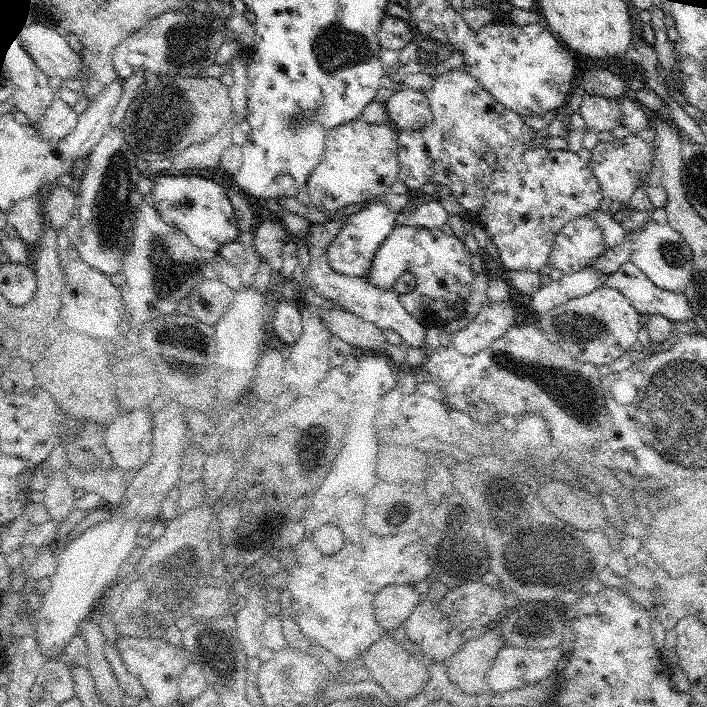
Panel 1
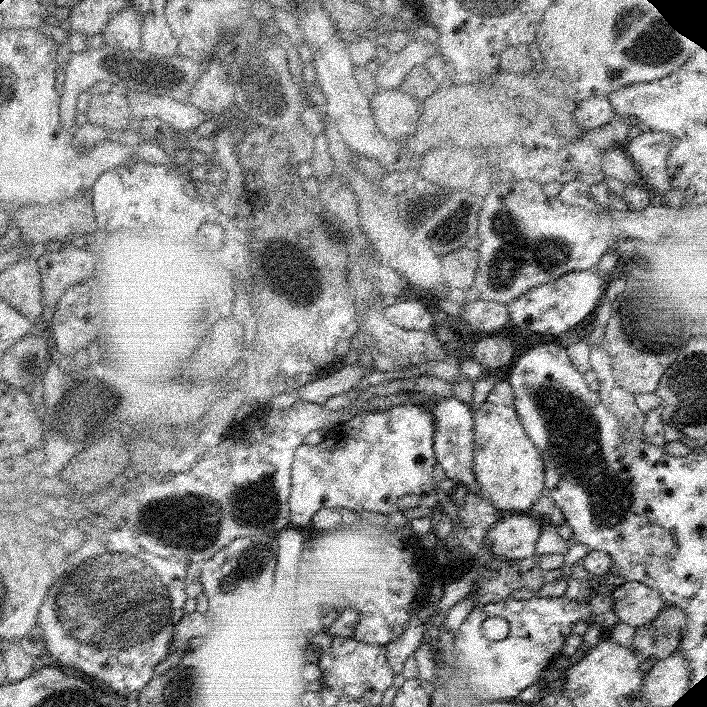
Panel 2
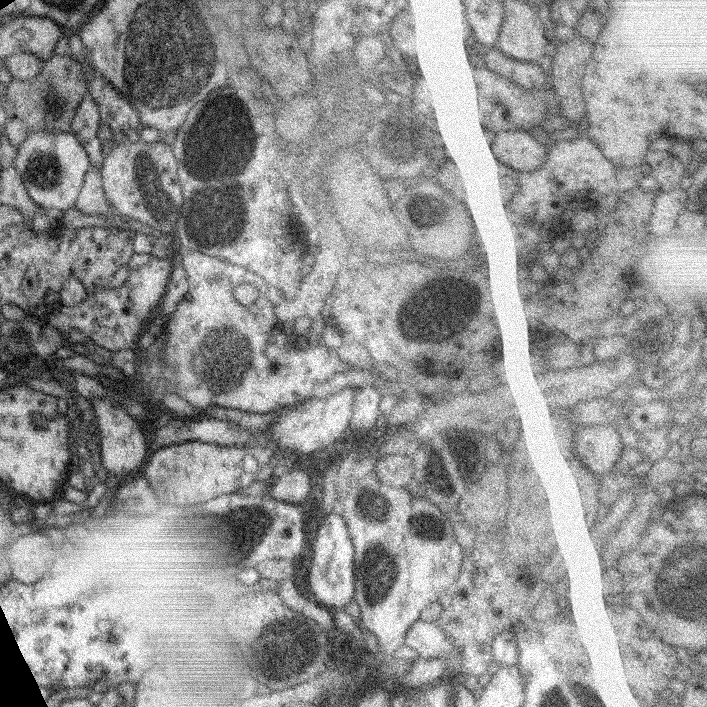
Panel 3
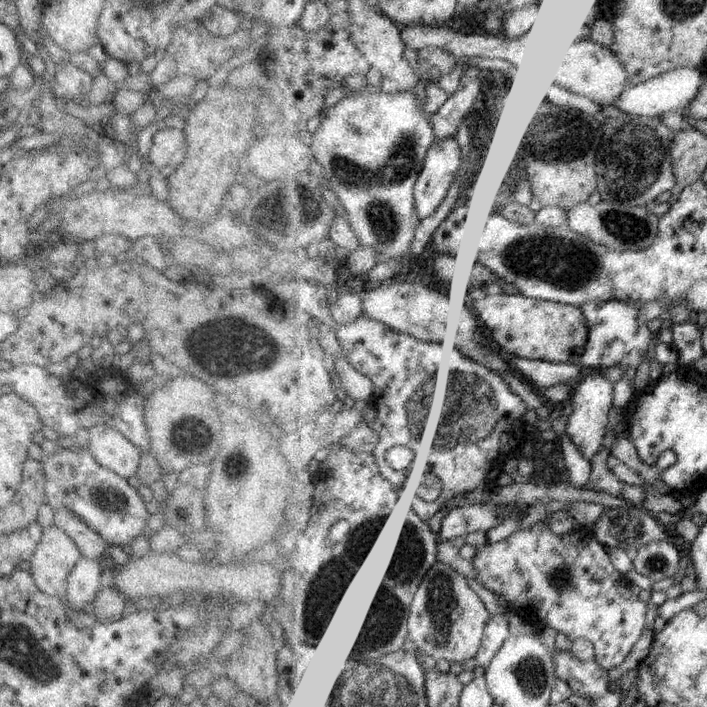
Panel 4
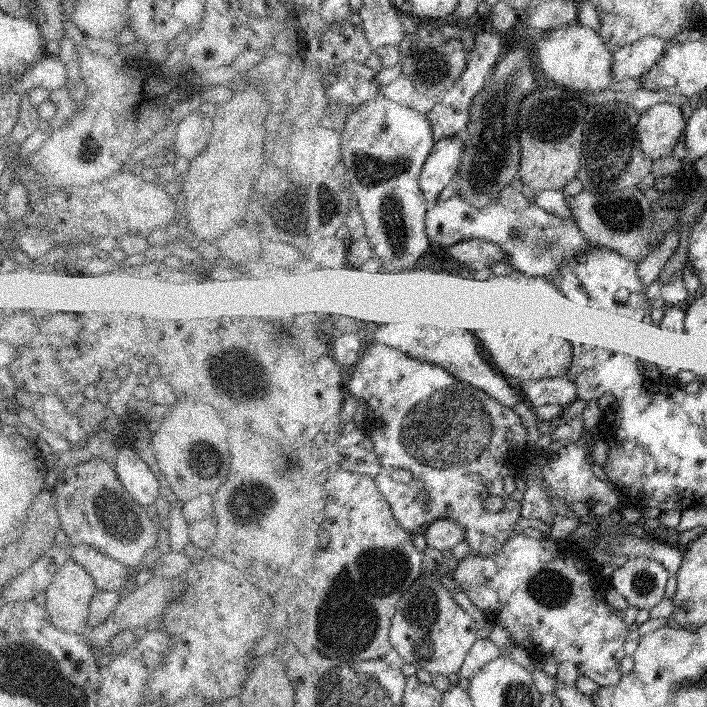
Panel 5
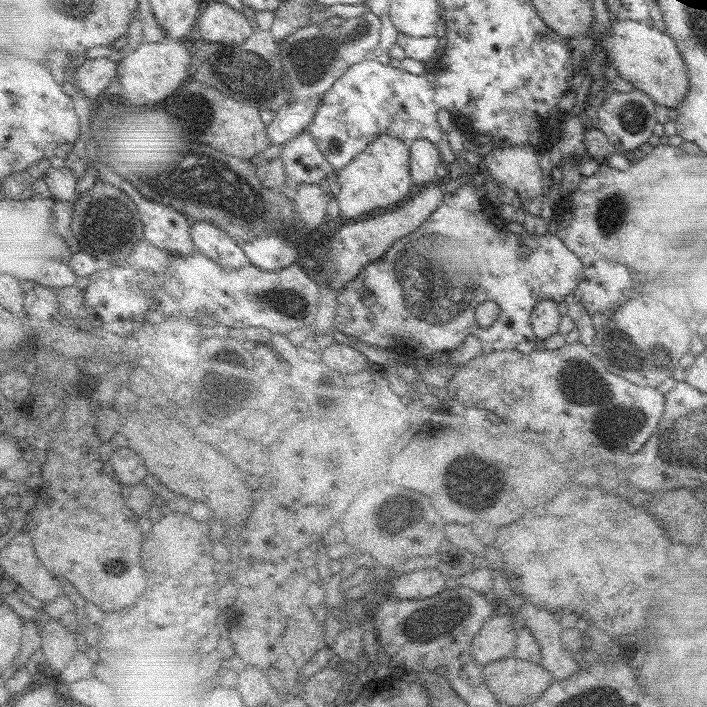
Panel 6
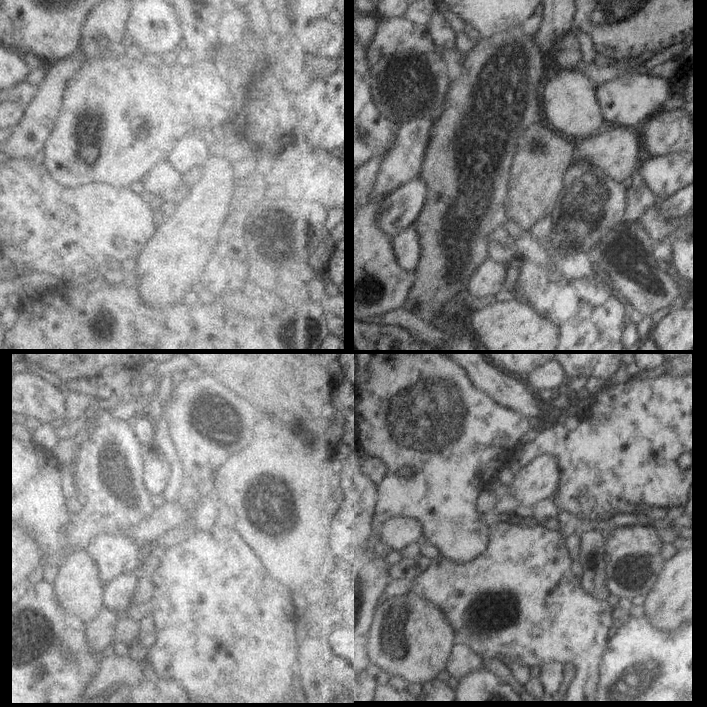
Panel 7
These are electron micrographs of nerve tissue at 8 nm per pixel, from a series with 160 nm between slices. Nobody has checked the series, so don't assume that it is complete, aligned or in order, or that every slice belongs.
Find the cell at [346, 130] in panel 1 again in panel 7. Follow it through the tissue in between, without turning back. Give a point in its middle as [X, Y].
[520, 340]

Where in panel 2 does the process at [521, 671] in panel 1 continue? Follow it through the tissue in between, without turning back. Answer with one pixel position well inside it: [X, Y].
[1, 326]

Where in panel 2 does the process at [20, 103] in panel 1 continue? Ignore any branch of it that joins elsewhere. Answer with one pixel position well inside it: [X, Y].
[528, 240]

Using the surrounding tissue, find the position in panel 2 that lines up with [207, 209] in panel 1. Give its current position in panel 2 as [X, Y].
[554, 308]

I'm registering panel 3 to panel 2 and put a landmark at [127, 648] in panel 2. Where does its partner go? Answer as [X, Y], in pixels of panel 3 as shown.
[119, 62]

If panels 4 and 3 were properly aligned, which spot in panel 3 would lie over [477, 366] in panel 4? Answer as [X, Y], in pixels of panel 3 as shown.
[227, 405]

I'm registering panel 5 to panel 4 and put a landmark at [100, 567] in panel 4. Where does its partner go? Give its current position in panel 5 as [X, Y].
[116, 592]

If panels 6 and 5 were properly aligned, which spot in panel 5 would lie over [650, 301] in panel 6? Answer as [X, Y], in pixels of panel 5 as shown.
[469, 640]

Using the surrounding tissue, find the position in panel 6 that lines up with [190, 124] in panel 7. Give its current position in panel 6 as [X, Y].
[101, 454]

